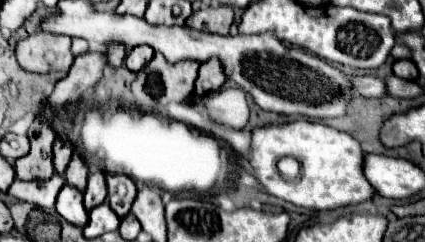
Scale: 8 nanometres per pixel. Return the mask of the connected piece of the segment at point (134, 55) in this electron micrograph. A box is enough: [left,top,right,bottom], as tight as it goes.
[127,46,153,72]

